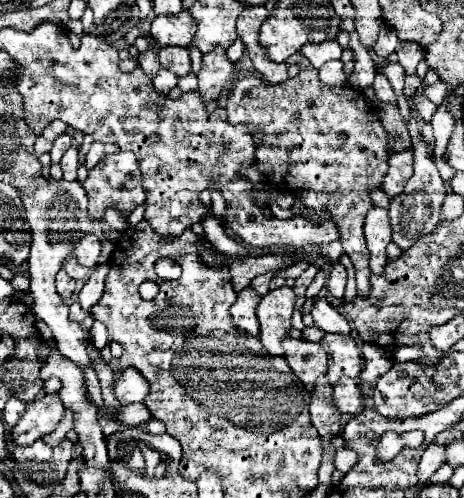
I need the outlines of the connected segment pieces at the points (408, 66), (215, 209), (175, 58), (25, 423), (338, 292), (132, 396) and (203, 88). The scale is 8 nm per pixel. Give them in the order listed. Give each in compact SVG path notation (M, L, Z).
M400 42L396 48L398 60L404 66L406 74L414 74L416 72L416 64L424 58L424 48L416 42Z
M210 188L209 192L212 197L211 211L213 215L216 216L216 220L218 220L220 224L224 224L224 216L226 216L226 208L228 208L228 204L226 204L226 200L222 198L220 190Z
M162 48L160 50L160 64L176 76L190 74L190 54L188 48Z
M58 392L46 394L42 400L30 402L24 416L10 430L14 444L18 446L34 444L44 434L50 434L60 424L64 414L66 414L66 408Z
M334 264L332 266L332 272L328 276L328 290L332 296L336 298L342 298L344 296L344 288L346 288L346 278L348 278L348 272L342 264Z
M130 366L122 368L120 372L114 372L112 390L122 404L134 404L144 402L144 398L150 394L150 384L136 368Z
M224 48L202 56L202 70L198 74L198 92L204 102L220 100L228 92L228 84L236 72L236 64L226 56Z

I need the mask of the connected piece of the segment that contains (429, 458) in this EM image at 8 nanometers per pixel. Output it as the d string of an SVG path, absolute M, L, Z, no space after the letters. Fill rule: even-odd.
M430 444L422 458L420 458L420 464L418 464L418 478L422 482L426 482L442 464L446 462L446 446L440 446L440 444Z

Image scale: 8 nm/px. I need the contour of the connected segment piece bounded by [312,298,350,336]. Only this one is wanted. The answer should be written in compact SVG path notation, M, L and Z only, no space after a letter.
M316 300L316 306L312 310L312 318L314 324L318 324L318 328L322 328L324 332L336 332L336 334L350 334L350 324L348 320L326 300Z

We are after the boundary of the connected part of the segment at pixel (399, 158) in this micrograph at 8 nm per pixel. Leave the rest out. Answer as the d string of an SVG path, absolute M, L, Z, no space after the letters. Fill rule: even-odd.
M408 150L394 152L390 156L390 168L384 176L384 184L380 186L382 190L386 190L388 196L396 196L404 190L408 178L412 176L412 162L414 162L414 154Z

